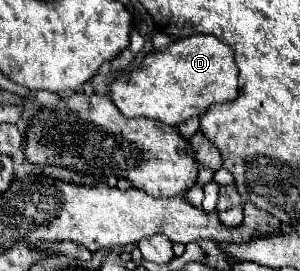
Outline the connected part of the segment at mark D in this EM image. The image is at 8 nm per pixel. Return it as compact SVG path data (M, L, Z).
M197 34L197 36L175 40L163 50L149 52L143 60L143 66L133 70L131 76L121 76L111 82L109 94L111 94L113 104L119 108L119 112L125 118L147 116L153 120L161 120L167 126L179 126L181 122L187 122L193 116L201 116L211 104L233 100L237 96L237 72L239 70L233 60L233 50L229 46L215 40L213 36Z

